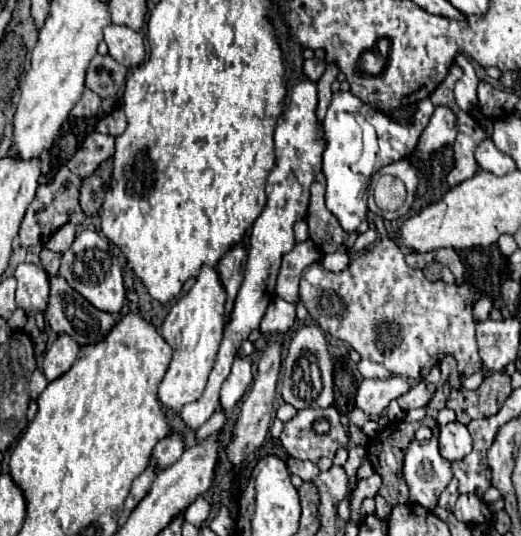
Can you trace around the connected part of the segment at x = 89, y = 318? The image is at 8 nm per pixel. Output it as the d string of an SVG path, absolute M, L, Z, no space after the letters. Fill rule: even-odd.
M60 275L48 277L50 279L50 301L44 311L44 317L48 319L48 325L54 333L70 333L78 345L92 345L98 343L112 327L114 327L114 317L110 313L104 313L96 309L92 303L88 303L78 291L74 291L68 281Z

